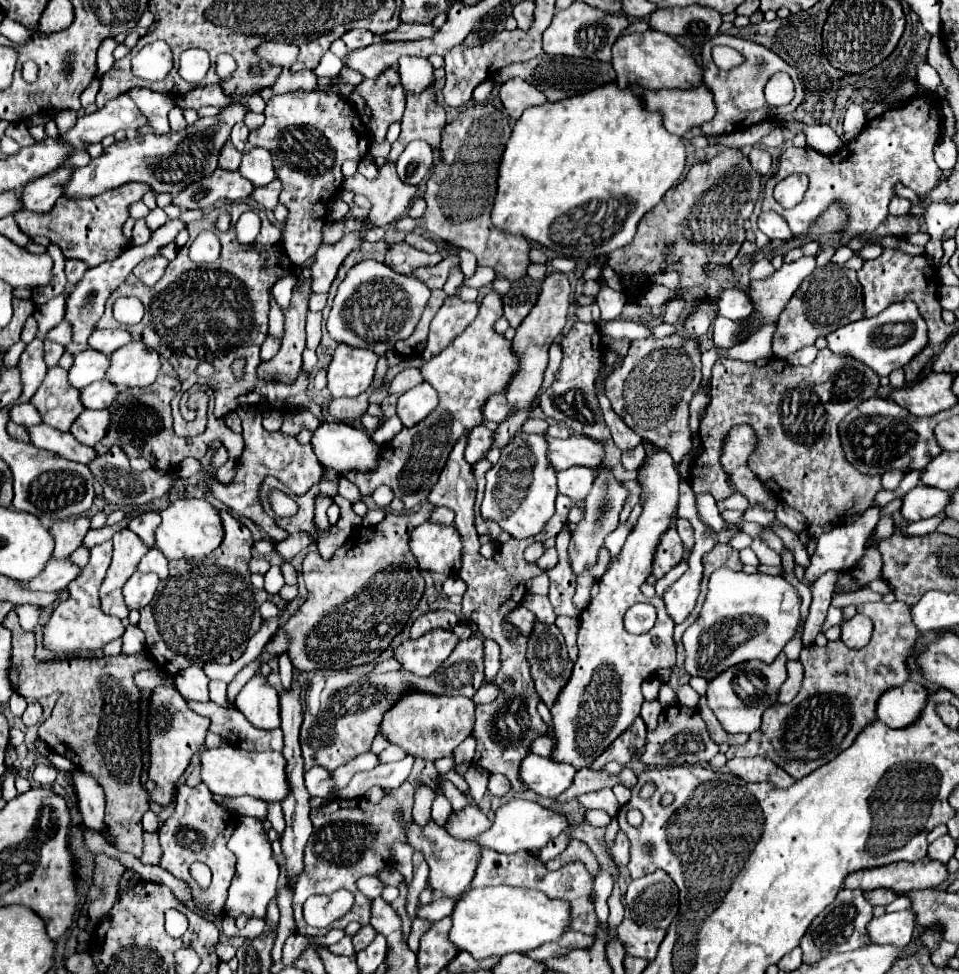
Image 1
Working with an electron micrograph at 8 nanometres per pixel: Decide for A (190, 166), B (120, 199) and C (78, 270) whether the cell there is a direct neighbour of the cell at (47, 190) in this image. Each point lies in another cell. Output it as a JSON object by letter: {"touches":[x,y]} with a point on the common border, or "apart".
{"A":{"touches":[67,182]},"B":{"touches":[43,211]},"C":"apart"}

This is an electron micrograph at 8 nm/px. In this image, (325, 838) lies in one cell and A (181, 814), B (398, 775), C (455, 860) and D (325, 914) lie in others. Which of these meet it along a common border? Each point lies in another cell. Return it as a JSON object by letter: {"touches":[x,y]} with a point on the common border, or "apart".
{"A":"apart","B":{"touches":[399,786]},"C":{"touches":[405,830]},"D":{"touches":[327,893]}}

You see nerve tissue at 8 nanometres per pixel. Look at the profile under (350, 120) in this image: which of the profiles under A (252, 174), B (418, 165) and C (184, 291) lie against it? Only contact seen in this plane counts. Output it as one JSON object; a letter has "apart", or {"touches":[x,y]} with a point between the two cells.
{"A":{"touches":[270,155]},"B":"apart","C":{"touches":[282,235]}}

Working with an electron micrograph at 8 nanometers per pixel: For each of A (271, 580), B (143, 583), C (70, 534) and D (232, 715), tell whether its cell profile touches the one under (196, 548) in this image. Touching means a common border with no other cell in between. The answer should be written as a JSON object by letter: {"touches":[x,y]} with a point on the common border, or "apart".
{"A":"apart","B":"apart","C":"apart","D":"apart"}

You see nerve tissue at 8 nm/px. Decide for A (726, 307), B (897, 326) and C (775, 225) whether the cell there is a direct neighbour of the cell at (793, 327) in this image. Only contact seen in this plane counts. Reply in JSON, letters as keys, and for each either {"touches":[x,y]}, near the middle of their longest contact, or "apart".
{"A":"apart","B":{"touches":[845,325]},"C":"apart"}

